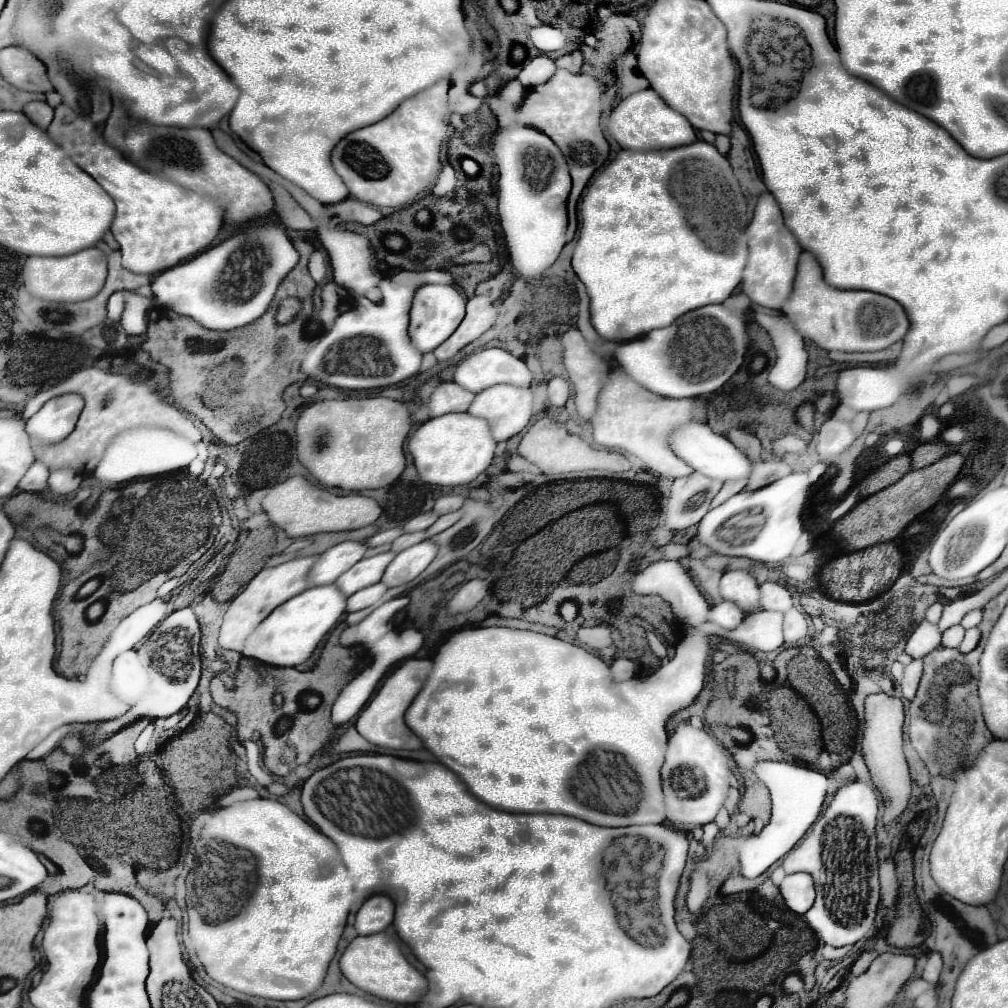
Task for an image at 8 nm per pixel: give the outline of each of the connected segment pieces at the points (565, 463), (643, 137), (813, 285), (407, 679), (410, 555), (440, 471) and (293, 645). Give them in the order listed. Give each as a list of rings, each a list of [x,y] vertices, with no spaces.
[[[541,418],[537,420],[527,434],[521,438],[519,456],[529,460],[531,464],[539,466],[543,474],[561,474],[561,472],[577,472],[577,470],[611,470],[611,472],[625,472],[631,468],[629,460],[617,452],[607,452],[607,450],[593,450],[587,442],[583,442],[579,436],[573,436],[565,430],[563,424],[553,422],[551,418]]]
[[[653,88],[635,92],[627,98],[623,98],[615,110],[611,112],[607,120],[607,132],[611,138],[627,150],[661,150],[661,148],[677,148],[687,146],[697,140],[695,130],[687,122],[685,116],[671,110],[659,96],[653,92]]]
[[[801,252],[799,262],[797,262],[797,276],[793,280],[793,292],[787,298],[787,302],[783,304],[783,312],[789,318],[789,322],[793,324],[793,328],[803,336],[809,338],[811,342],[815,342],[819,348],[823,350],[841,350],[841,352],[875,352],[875,350],[883,350],[899,340],[903,340],[905,332],[887,332],[887,326],[879,320],[883,320],[885,314],[881,314],[881,318],[875,320],[875,328],[873,332],[883,332],[879,336],[867,336],[863,332],[867,332],[865,328],[861,328],[861,310],[865,308],[865,304],[869,304],[873,308],[873,304],[887,304],[893,306],[893,310],[899,312],[899,304],[891,304],[893,300],[881,296],[881,294],[873,294],[873,292],[853,292],[853,290],[837,290],[831,288],[829,284],[825,284],[821,268],[817,264],[817,260],[809,254],[809,252]]]
[[[407,658],[401,662],[377,688],[377,692],[371,696],[371,700],[363,706],[363,710],[357,716],[355,730],[369,740],[371,744],[385,746],[385,748],[403,748],[403,750],[417,750],[421,748],[419,738],[405,726],[403,714],[409,708],[411,700],[417,696],[419,686],[423,686],[423,680],[427,678],[427,672],[431,670],[431,660],[419,660],[419,658]]]
[[[431,540],[419,542],[403,552],[399,552],[393,562],[385,568],[385,574],[381,578],[381,582],[387,588],[393,586],[403,586],[411,580],[415,580],[437,556],[437,544]]]
[[[443,414],[423,422],[409,438],[407,450],[423,482],[435,486],[461,486],[473,482],[493,460],[497,442],[491,440],[487,420],[469,414]]]
[[[333,584],[309,588],[287,600],[287,604],[275,608],[247,638],[241,654],[269,666],[299,666],[343,618],[345,602],[347,596],[343,596]]]

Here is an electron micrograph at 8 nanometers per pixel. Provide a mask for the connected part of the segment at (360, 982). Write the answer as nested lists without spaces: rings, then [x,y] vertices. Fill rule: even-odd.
[[[387,932],[371,934],[371,936],[357,936],[339,958],[339,968],[343,976],[355,984],[357,988],[395,1004],[415,1004],[427,992],[427,980],[421,972],[417,972],[401,954],[395,938]]]

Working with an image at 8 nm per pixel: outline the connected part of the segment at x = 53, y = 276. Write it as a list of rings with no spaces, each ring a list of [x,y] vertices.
[[[87,248],[77,254],[61,258],[41,258],[31,256],[25,260],[21,270],[21,280],[27,292],[41,300],[51,302],[81,302],[93,298],[105,284],[107,278],[107,260],[99,248]]]

